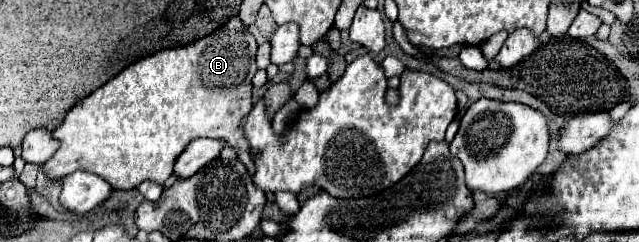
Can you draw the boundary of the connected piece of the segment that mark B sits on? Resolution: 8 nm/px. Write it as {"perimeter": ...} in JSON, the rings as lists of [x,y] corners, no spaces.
{"perimeter":[[[233,17],[229,23],[219,27],[215,33],[177,49],[157,51],[149,57],[123,69],[117,77],[95,89],[89,97],[81,99],[67,115],[65,121],[53,131],[53,139],[61,143],[57,153],[41,167],[49,179],[63,179],[65,175],[83,169],[109,181],[113,189],[135,189],[143,181],[163,183],[173,173],[173,165],[183,149],[199,137],[219,137],[229,141],[238,154],[238,159],[250,176],[255,172],[245,133],[239,131],[243,117],[249,115],[253,101],[251,79],[255,67],[257,43],[247,27]]]}

